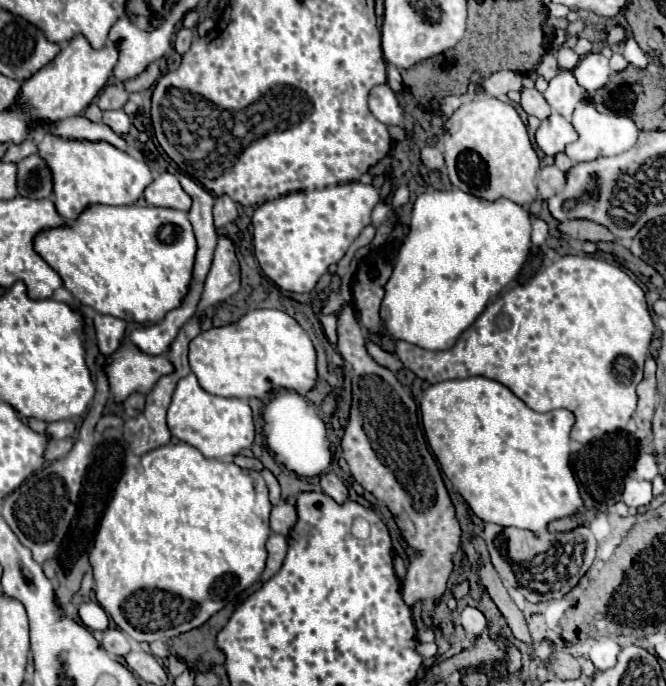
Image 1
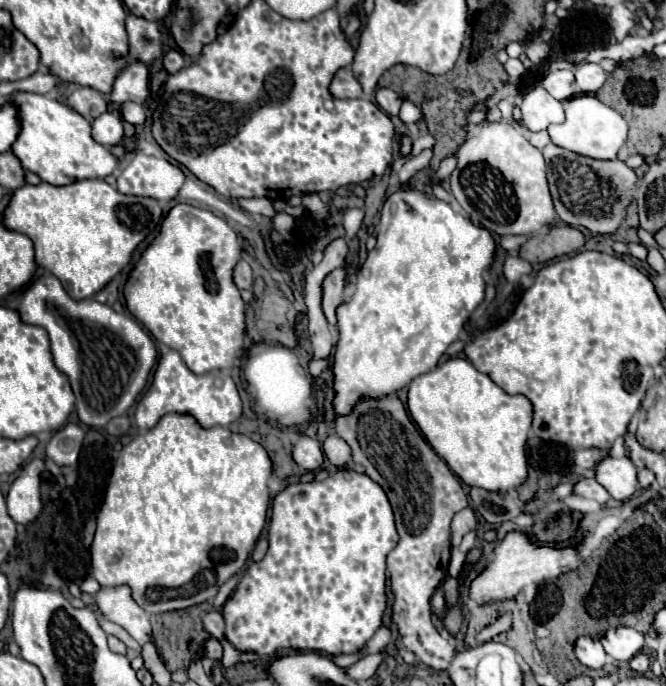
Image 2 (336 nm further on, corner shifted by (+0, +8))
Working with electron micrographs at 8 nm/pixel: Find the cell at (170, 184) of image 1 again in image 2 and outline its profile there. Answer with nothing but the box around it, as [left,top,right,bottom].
[116,152,186,202]

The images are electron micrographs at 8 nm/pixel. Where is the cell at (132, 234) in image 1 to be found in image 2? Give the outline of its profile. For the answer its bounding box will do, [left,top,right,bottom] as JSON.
[4,178,162,300]

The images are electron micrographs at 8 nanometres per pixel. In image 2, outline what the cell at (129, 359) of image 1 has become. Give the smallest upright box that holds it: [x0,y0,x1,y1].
[18,274,156,428]

